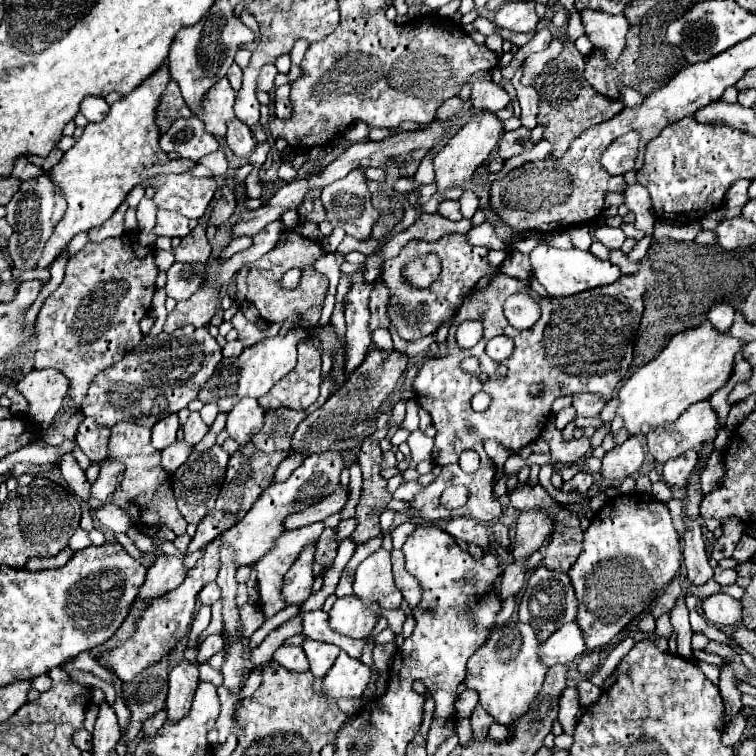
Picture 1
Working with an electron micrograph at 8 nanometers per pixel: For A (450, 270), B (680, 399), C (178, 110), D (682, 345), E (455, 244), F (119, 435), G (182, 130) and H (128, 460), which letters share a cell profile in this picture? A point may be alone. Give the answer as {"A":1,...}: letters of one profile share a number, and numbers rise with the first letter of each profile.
{"A":1,"B":2,"C":3,"D":2,"E":1,"F":4,"G":5,"H":4}

